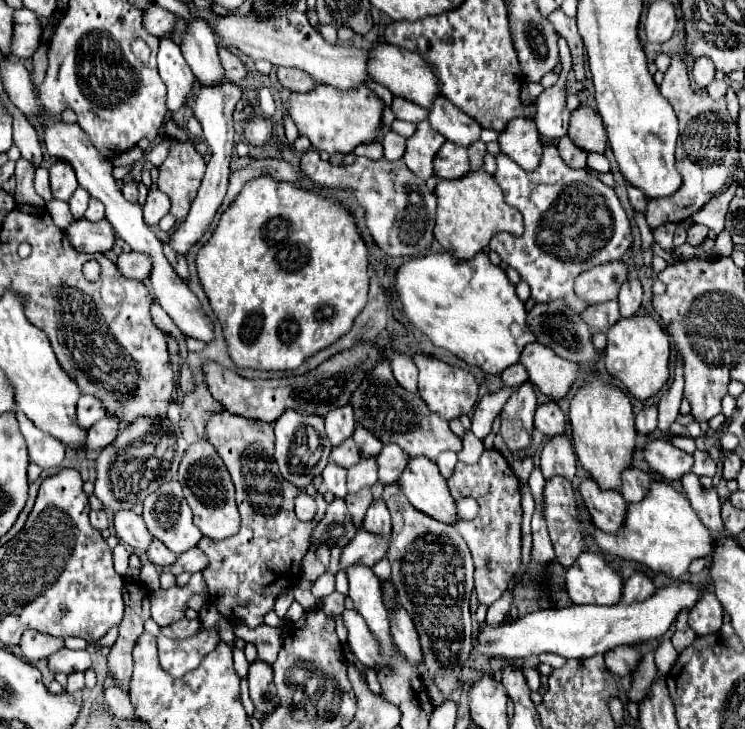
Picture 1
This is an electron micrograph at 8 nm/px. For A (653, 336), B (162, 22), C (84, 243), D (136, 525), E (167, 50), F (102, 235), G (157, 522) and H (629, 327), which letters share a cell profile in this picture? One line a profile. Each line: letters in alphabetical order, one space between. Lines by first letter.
A H
B
C F
D
E
G

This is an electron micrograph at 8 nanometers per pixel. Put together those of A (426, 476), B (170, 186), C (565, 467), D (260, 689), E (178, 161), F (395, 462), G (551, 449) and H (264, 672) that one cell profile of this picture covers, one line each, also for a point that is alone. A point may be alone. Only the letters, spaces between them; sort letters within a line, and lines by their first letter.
A
B E
C G
D H
F

